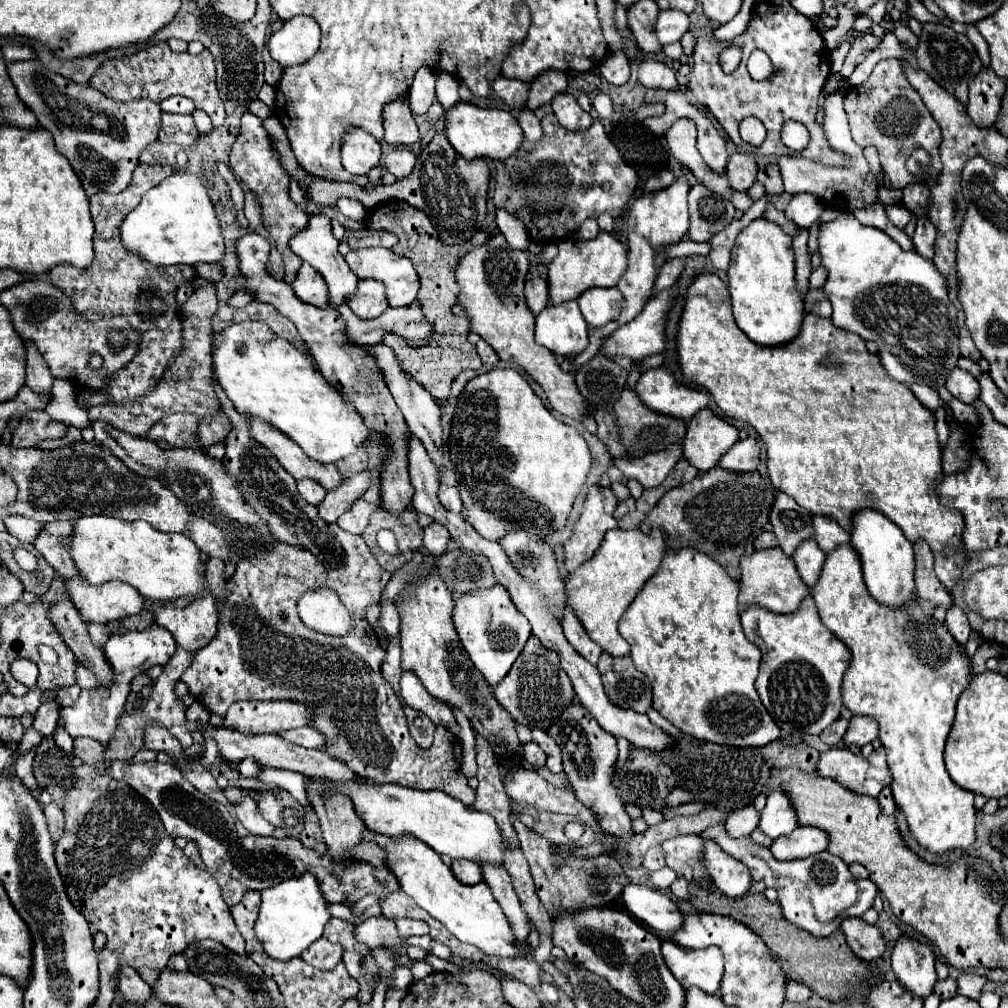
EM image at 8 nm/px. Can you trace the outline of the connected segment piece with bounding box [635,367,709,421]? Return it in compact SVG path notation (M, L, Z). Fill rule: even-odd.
M667 367L647 369L641 375L635 391L651 409L685 421L709 405L707 393L681 385Z

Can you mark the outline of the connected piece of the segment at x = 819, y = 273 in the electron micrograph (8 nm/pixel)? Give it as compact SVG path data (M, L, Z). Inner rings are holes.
M819 266L813 269L809 277L809 289L816 289L822 287L827 278L827 271L824 267Z

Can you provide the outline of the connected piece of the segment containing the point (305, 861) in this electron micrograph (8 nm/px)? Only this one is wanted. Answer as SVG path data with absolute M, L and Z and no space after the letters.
M113 761L111 777L127 781L137 793L141 793L159 813L167 833L171 837L189 837L199 843L201 861L207 869L215 873L225 873L239 879L241 885L253 891L267 889L271 885L279 885L285 879L299 877L303 873L311 873L317 877L323 895L329 903L353 905L365 895L377 895L377 899L385 899L391 893L399 891L399 881L387 867L375 867L367 861L341 857L339 861L329 853L317 853L315 849L305 847L297 837L257 837L247 835L239 837L233 829L233 813L229 807L209 799L199 793L189 781L183 779L175 765L161 765L157 761L151 763L133 763L133 761Z

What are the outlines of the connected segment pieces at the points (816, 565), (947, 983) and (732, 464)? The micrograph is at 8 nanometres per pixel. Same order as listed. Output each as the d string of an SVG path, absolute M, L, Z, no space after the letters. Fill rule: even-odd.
M807 539L803 541L795 553L793 553L793 561L797 565L797 571L801 575L801 579L813 587L819 579L819 573L823 569L825 563L825 553L819 549L819 545L815 543L815 539Z
M937 979L935 983L935 995L939 995L941 999L951 999L957 995L957 983L953 979Z
M755 437L737 441L719 461L719 467L729 471L755 471L761 461L761 445Z

